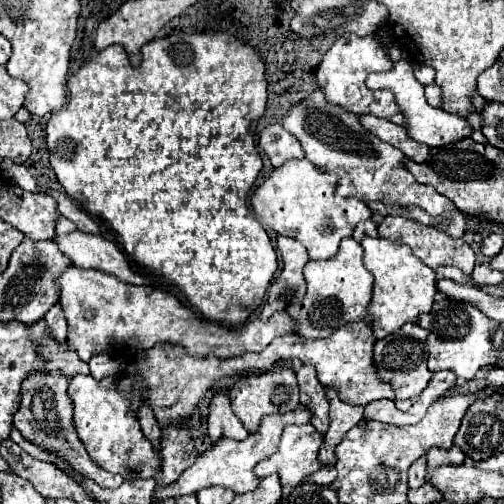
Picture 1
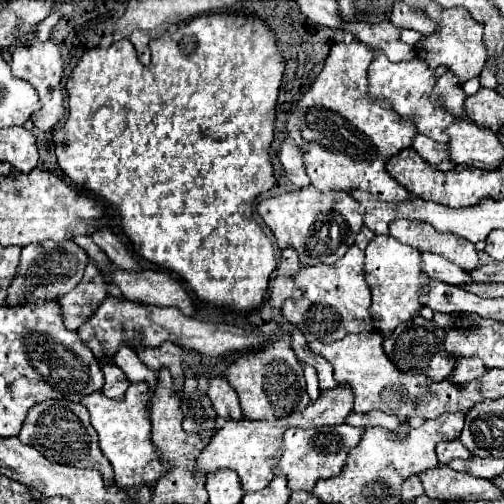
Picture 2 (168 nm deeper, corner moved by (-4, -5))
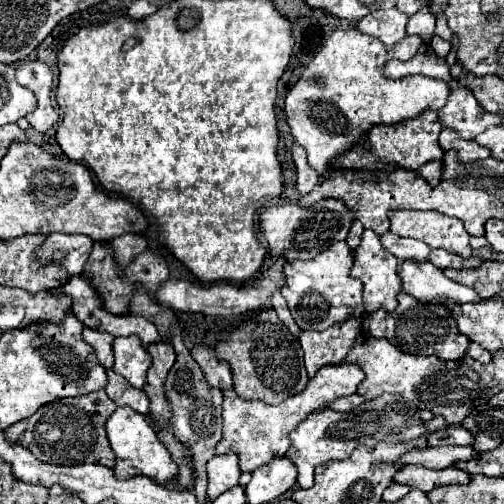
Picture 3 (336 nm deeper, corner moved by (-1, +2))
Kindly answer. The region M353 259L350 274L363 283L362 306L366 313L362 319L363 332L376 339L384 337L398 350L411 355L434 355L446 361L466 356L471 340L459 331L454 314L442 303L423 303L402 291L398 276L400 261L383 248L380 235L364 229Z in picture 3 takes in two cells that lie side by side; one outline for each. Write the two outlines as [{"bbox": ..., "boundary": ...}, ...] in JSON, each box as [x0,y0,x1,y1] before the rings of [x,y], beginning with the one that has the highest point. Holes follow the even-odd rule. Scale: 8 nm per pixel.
[{"bbox":[351,229,402,314],"boundary":[[[364,229],[361,235],[361,243],[353,252],[353,267],[351,276],[363,283],[362,306],[366,314],[384,309],[387,312],[394,312],[397,308],[397,296],[402,291],[401,279],[398,276],[400,261],[393,254],[387,252],[381,245],[380,235],[372,230]]]},{"bbox":[362,291,471,361],"boundary":[[[405,291],[399,292],[397,296],[398,305],[397,308],[395,308],[394,312],[387,312],[384,311],[384,309],[377,310],[376,312],[373,312],[371,314],[364,315],[362,321],[363,321],[363,332],[368,333],[370,336],[373,336],[376,339],[381,339],[384,337],[384,339],[389,340],[393,346],[397,347],[398,350],[402,350],[403,352],[411,355],[417,355],[417,356],[438,356],[440,360],[446,360],[446,361],[452,361],[452,360],[459,360],[459,358],[466,356],[466,352],[468,350],[468,346],[470,345],[471,340],[468,340],[467,336],[464,336],[464,334],[461,334],[461,331],[459,331],[458,326],[456,324],[454,314],[450,311],[450,309],[447,308],[447,306],[444,306],[442,303],[423,303],[420,300],[417,300],[413,296],[410,296],[409,294],[406,294]]]}]

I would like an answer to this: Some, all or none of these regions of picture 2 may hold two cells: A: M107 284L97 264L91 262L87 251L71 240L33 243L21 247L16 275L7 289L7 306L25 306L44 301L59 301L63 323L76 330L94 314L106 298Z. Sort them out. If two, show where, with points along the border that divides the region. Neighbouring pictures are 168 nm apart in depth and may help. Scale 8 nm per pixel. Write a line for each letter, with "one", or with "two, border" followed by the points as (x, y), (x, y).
A: two, border (90, 261), (83, 270), (83, 274), (77, 284), (58, 300)

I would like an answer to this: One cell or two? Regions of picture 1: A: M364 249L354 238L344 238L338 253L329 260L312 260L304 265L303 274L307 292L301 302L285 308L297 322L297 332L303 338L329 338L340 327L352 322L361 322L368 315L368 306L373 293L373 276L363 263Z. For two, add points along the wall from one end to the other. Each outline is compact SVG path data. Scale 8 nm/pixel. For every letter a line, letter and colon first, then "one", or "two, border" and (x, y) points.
A: one

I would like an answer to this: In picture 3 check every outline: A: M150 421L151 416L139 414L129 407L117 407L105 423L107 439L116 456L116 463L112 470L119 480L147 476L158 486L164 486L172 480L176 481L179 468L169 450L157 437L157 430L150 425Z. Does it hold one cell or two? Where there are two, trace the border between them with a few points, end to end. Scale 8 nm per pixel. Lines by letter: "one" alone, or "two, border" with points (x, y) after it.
A: one

